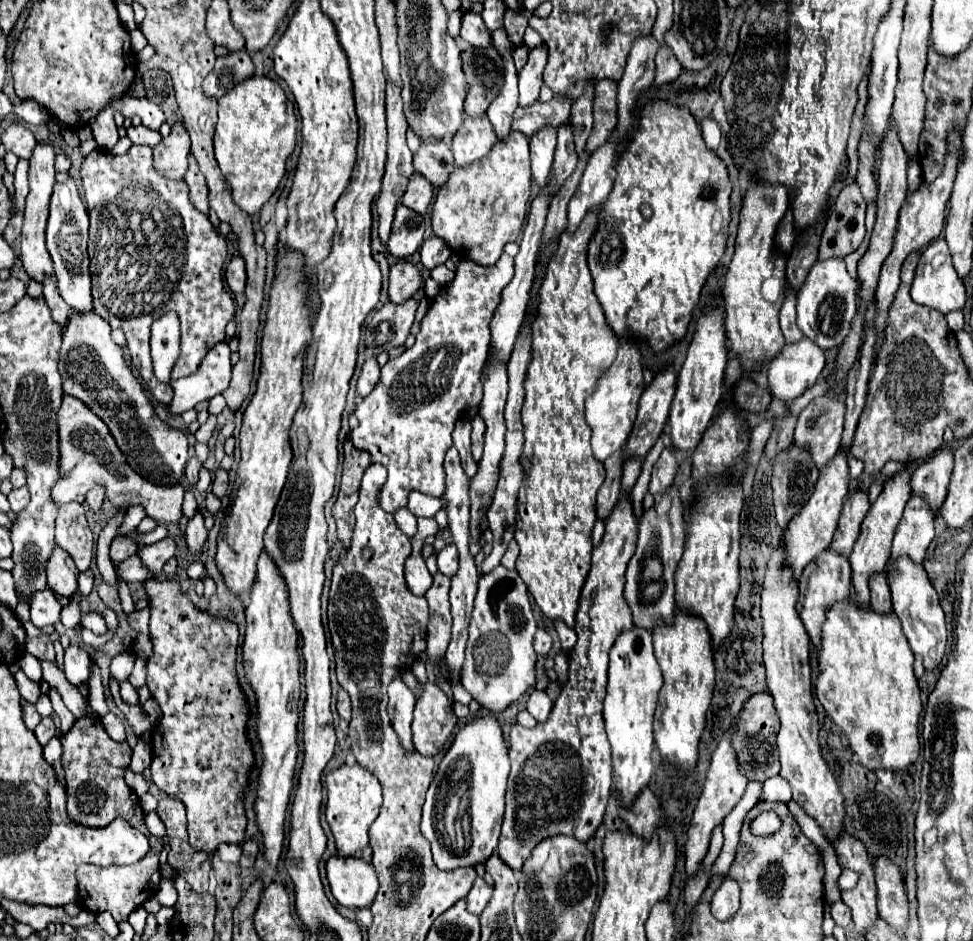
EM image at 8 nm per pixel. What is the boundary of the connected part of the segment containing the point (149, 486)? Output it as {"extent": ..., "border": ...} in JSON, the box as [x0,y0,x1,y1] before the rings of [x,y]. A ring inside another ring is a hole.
{"extent":[50,394,184,524],"border":[[[68,394],[62,396],[62,406],[58,410],[58,436],[60,436],[60,450],[62,450],[62,458],[58,460],[60,478],[54,484],[54,490],[50,492],[56,506],[68,502],[84,502],[86,492],[94,484],[104,484],[106,497],[115,508],[120,508],[124,504],[130,506],[142,504],[146,508],[146,514],[160,524],[178,522],[182,518],[184,488],[180,484],[158,486],[144,480],[140,474],[136,474],[128,466],[124,454],[118,450],[106,424],[78,398]]]}

